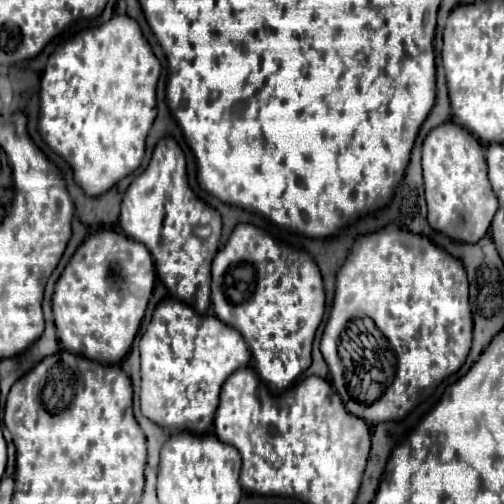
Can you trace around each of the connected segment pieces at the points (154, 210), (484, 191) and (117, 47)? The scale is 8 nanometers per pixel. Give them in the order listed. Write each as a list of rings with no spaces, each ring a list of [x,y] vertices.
[[[163,137],[155,145],[151,163],[125,191],[119,225],[127,237],[143,243],[151,251],[157,275],[171,295],[195,311],[207,313],[211,261],[221,239],[221,215],[191,191],[185,155],[173,137]]]
[[[455,123],[435,127],[423,143],[423,177],[429,225],[457,241],[477,243],[487,233],[497,211],[497,197],[487,179],[483,145],[467,129]]]
[[[113,15],[95,31],[85,29],[59,47],[47,61],[41,77],[41,117],[39,133],[43,141],[61,155],[75,173],[75,181],[87,195],[101,195],[119,179],[133,173],[145,155],[145,139],[157,115],[157,81],[161,63],[153,55],[139,25],[129,15]]]

